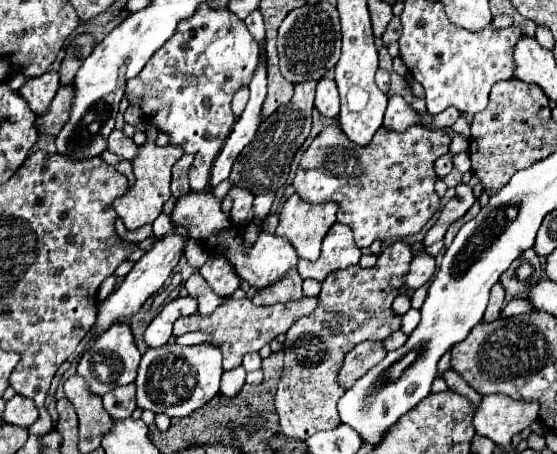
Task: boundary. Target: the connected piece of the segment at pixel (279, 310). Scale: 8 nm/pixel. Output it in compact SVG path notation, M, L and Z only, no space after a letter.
M242 297L242 299L228 299L226 303L222 303L208 317L190 315L190 317L178 319L174 323L174 335L184 335L188 331L206 331L206 333L214 335L212 343L224 355L224 371L230 371L230 369L236 369L236 367L242 365L242 357L246 353L260 351L272 339L276 339L278 335L286 333L290 329L290 325L296 323L296 319L300 319L304 315L310 315L316 309L316 305L318 305L318 299L310 299L310 297L302 297L298 301L278 303L278 305L270 305L270 307L256 307L246 297Z

